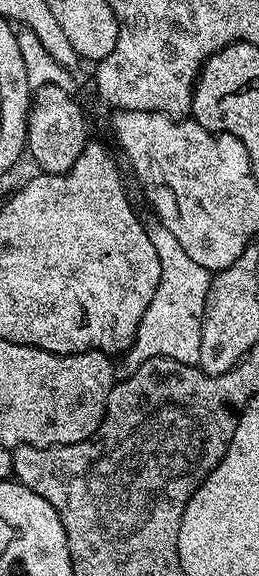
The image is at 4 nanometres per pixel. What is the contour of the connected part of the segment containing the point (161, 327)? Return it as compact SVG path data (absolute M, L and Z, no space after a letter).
M162 226L148 228L150 238L154 242L154 250L158 250L158 258L162 266L162 278L158 282L158 290L154 290L154 298L150 298L150 306L146 306L146 314L142 314L142 322L138 322L138 334L134 342L123 353L118 368L124 376L134 374L142 362L155 356L174 358L183 364L199 365L200 347L202 346L202 318L206 306L206 294L210 273L186 250L182 250L178 238L170 234Z

